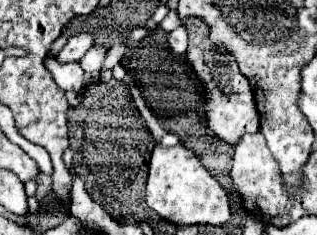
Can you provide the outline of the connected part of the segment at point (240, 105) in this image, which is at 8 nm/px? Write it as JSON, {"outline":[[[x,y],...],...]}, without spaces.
{"outline":[[[187,18],[183,26],[189,32],[189,48],[187,48],[187,62],[191,64],[195,76],[203,84],[205,90],[205,120],[209,130],[223,142],[235,146],[241,142],[245,134],[253,134],[259,130],[259,114],[255,110],[255,100],[247,78],[239,72],[239,66],[227,50],[221,50],[209,38],[209,26],[199,18]]]}

